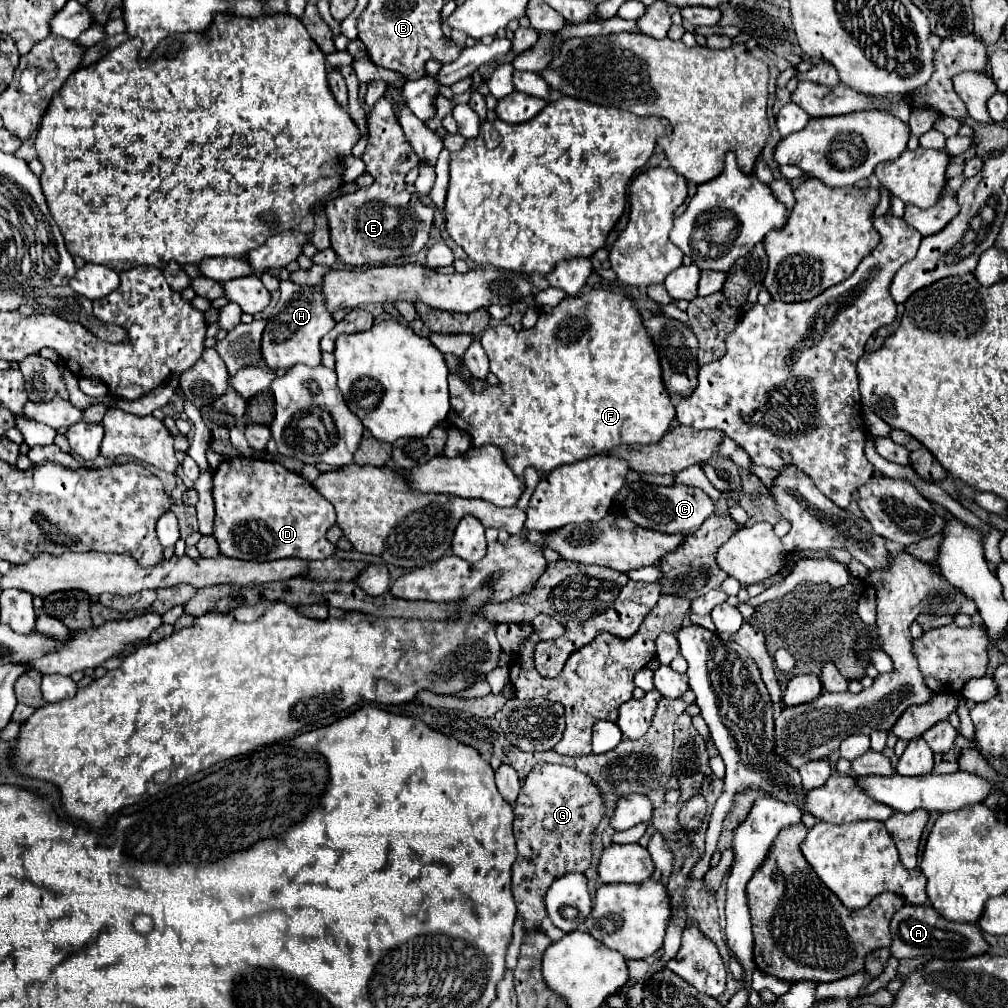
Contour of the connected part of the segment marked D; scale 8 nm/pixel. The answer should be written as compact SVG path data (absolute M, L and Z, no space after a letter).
M235 457L225 459L213 479L215 525L213 535L225 557L249 561L275 559L327 559L335 545L327 539L327 529L335 525L335 507L317 493L301 475L287 471L281 463Z

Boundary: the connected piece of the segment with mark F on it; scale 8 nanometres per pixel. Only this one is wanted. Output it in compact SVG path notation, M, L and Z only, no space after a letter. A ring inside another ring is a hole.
M591 289L575 297L565 297L555 307L541 307L539 321L533 329L515 331L511 325L495 325L483 333L481 345L491 361L491 371L501 383L491 387L487 381L473 381L473 385L467 385L455 375L459 369L457 359L445 355L451 391L447 421L457 429L467 431L473 439L473 447L485 443L501 447L505 461L517 475L529 465L549 473L559 465L601 455L609 451L609 447L621 443L657 443L675 419L675 407L671 405L671 397L661 379L663 371L655 345L643 325L641 313L621 293ZM573 321L581 321L585 327L575 329Z

